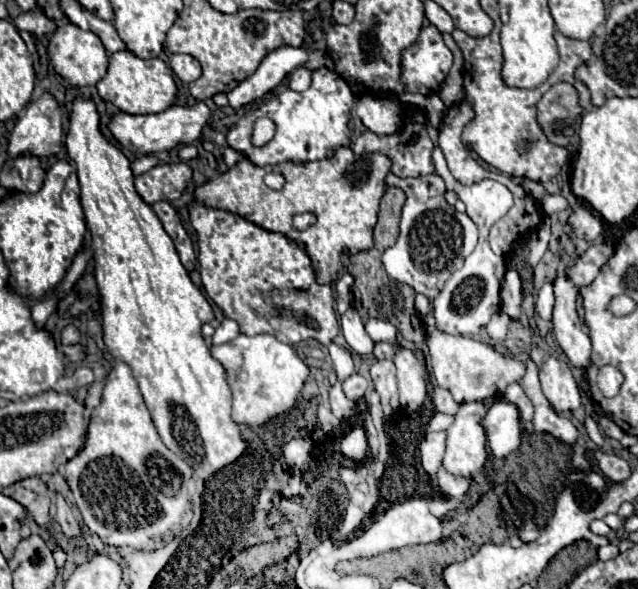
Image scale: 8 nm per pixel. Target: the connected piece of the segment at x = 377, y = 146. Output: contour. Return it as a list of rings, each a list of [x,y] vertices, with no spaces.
[[[411,111],[411,115],[407,113],[405,117],[405,127],[403,131],[389,135],[389,137],[377,137],[375,133],[365,133],[363,139],[355,139],[351,143],[351,149],[355,153],[383,153],[391,159],[393,163],[393,173],[397,177],[421,177],[421,175],[431,175],[435,173],[435,165],[431,161],[431,153],[433,153],[433,143],[427,135],[427,117],[421,111]]]

